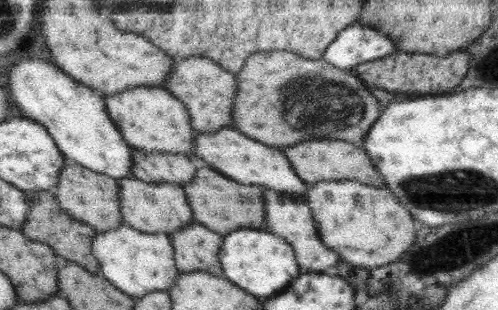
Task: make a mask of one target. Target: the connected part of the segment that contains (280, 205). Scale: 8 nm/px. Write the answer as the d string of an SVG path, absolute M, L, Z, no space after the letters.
M265 188L265 220L262 229L284 238L295 251L302 272L324 271L338 263L338 255L330 251L320 239L310 206L304 197Z

